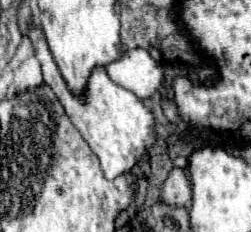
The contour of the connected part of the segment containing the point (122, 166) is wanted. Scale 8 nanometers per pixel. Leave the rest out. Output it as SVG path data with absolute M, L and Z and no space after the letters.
M28 25L28 37L30 37L32 47L36 51L36 57L42 65L42 77L46 79L46 83L52 87L52 91L60 99L60 103L66 109L66 115L70 117L74 127L82 133L82 137L86 139L90 149L98 155L106 179L114 179L116 175L130 171L138 163L138 159L142 159L148 153L148 147L154 141L154 131L152 131L154 117L152 117L152 113L144 107L144 103L132 91L116 85L108 77L104 67L96 67L88 79L84 93L74 95L68 89L64 77L58 71L58 65L52 59L52 53L46 45L42 29Z

